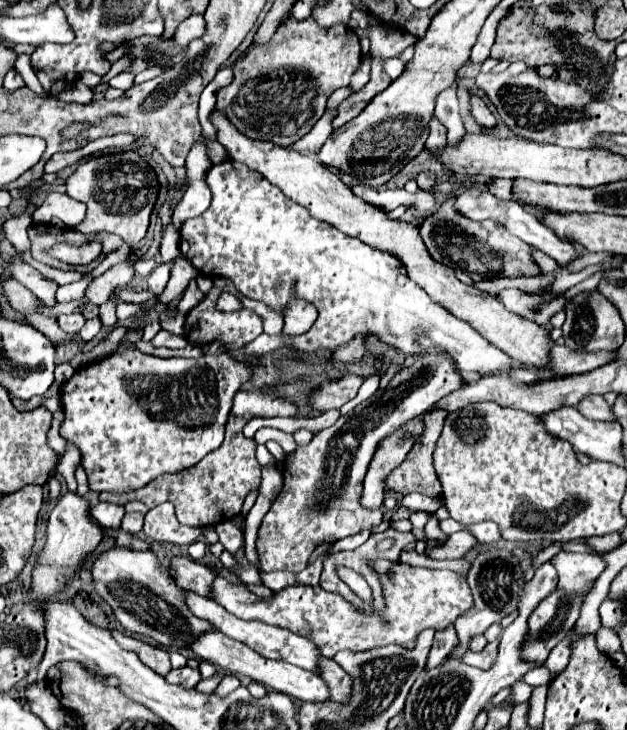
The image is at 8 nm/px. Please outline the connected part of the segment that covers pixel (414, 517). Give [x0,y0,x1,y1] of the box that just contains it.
[411,512,431,540]

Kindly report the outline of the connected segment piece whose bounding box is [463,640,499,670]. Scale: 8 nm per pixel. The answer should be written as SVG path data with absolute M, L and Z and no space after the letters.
M493 640L493 642L489 642L489 644L485 646L485 650L481 650L481 652L471 652L471 650L467 650L467 654L463 656L463 662L469 664L469 666L477 666L477 668L483 668L483 670L485 670L485 668L491 664L491 660L495 660L497 644L499 644L499 640Z

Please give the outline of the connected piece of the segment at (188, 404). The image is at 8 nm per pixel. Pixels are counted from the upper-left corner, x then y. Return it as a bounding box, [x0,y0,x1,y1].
[61,350,261,492]

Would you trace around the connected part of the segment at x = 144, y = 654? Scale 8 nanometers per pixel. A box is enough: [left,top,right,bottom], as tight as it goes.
[111,630,171,676]

